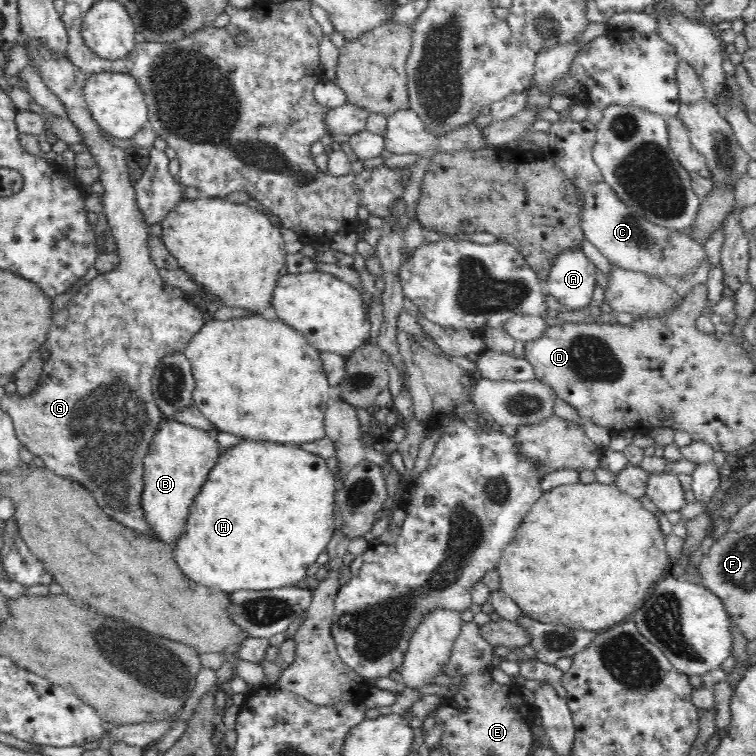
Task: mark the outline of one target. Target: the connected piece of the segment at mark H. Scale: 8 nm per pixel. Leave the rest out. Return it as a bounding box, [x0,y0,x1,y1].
[171,438,336,593]

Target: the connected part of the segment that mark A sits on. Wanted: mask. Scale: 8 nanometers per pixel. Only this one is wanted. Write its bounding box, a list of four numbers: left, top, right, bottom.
[544,251,596,312]

